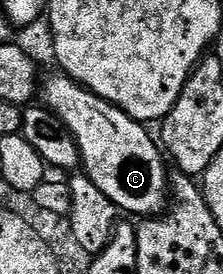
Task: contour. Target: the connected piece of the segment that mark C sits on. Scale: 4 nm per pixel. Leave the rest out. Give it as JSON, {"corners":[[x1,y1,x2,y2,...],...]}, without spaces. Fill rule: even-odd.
{"corners":[[62,73,42,80,41,99,74,137,82,170,120,212,154,217,168,206,169,169,163,165,165,155,160,144,151,140,144,124]]}

